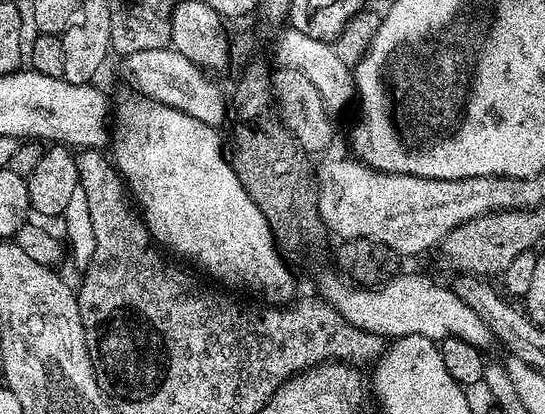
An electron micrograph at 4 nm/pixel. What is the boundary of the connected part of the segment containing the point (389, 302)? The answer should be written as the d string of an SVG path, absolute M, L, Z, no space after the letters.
M331 271L324 272L320 276L319 299L334 306L334 310L338 310L338 314L342 314L342 318L346 318L346 322L350 322L350 326L354 326L358 330L366 330L370 334L378 334L385 338L409 336L410 334L418 334L422 338L430 338L437 342L448 336L462 338L462 342L470 342L470 346L481 350L487 349L487 344L493 343L492 332L486 326L486 322L482 322L482 318L478 318L478 314L474 314L474 310L470 310L470 306L466 306L466 302L462 302L462 298L457 292L449 287L448 289L442 288L428 276L394 277L395 275L393 275L391 278L385 279L379 286L368 286L361 290L357 285L345 279L339 271Z

